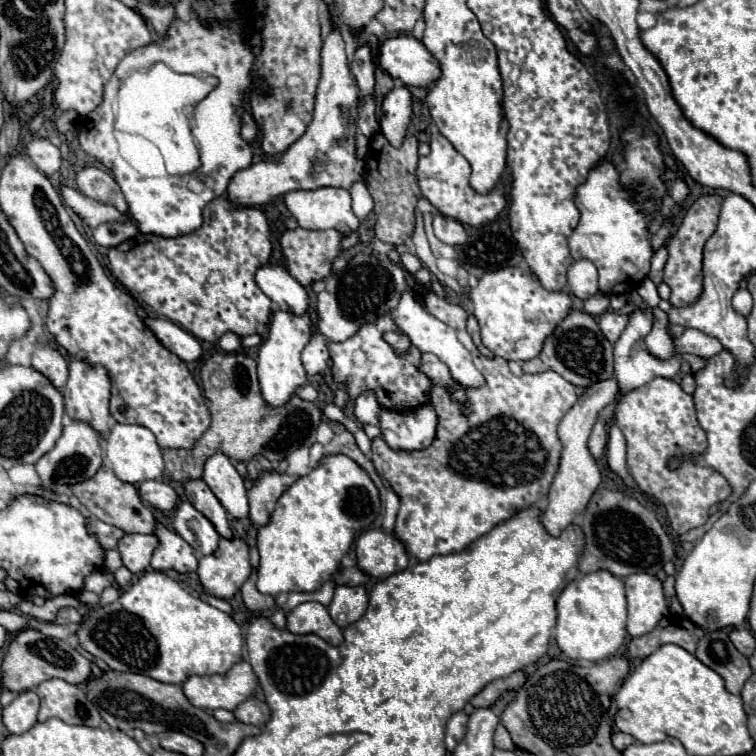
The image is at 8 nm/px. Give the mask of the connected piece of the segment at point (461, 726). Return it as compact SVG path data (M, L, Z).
M458 711L450 717L448 727L446 727L446 747L448 747L448 751L454 751L454 747L462 741L462 737L466 733L466 723L468 723L468 715L464 711Z

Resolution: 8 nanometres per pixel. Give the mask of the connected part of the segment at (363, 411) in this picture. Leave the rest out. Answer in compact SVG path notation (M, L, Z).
M364 391L354 399L354 415L360 425L366 425L366 423L378 425L378 411L380 411L380 405L372 391Z

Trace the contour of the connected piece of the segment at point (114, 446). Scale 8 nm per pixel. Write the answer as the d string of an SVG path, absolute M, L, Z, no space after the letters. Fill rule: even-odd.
M116 423L110 433L106 435L106 443L104 443L104 451L106 457L112 465L112 471L118 475L118 479L138 485L142 481L148 479L158 479L162 477L164 471L164 459L160 453L160 447L156 443L156 437L150 429L142 427L142 425L128 425L128 423Z

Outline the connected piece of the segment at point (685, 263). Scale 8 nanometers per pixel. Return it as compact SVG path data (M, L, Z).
M706 195L706 197L696 199L694 205L686 211L676 235L672 235L668 243L668 263L664 267L664 281L672 289L672 297L670 297L672 307L692 305L698 301L702 293L702 281L704 281L702 251L708 237L712 237L712 233L716 231L716 215L720 213L720 203L722 203L720 195Z

